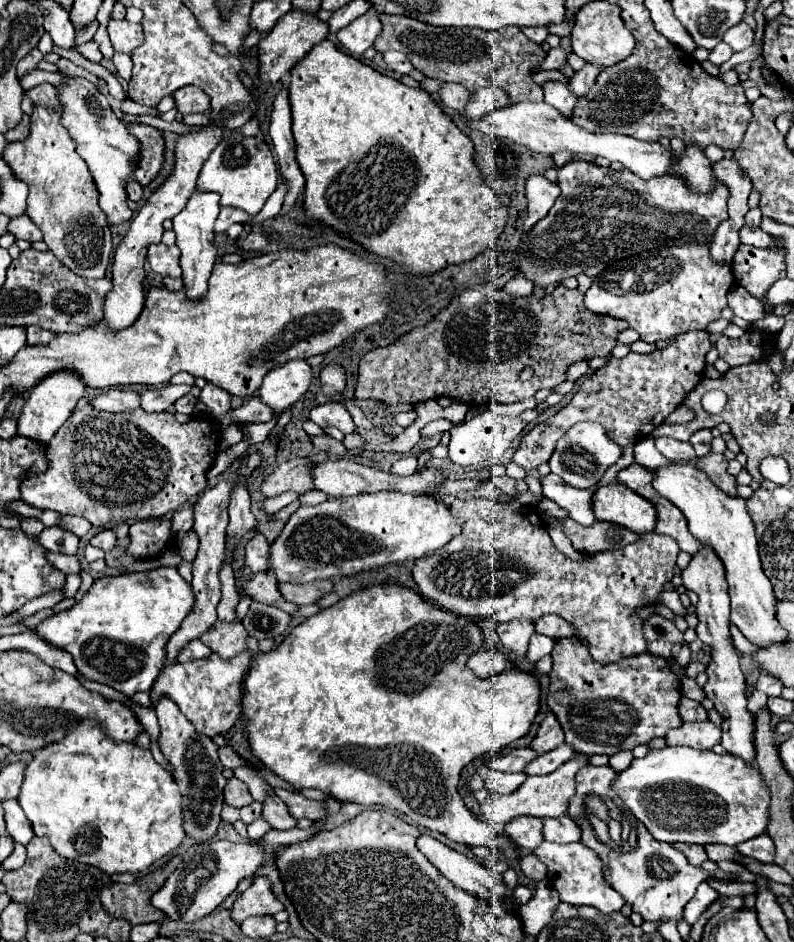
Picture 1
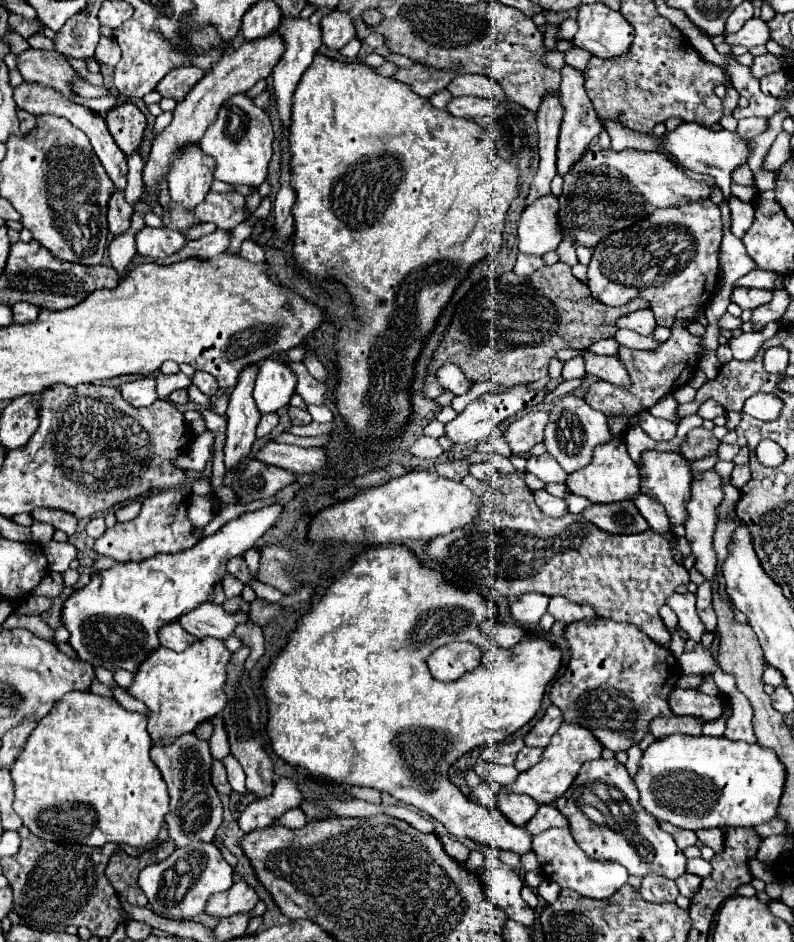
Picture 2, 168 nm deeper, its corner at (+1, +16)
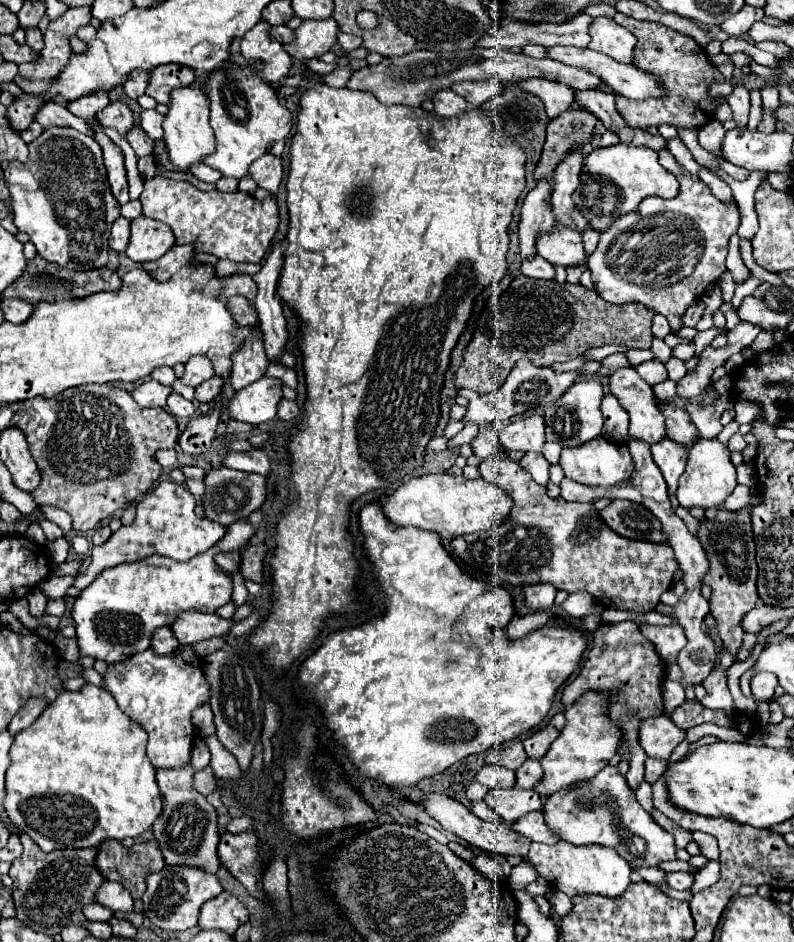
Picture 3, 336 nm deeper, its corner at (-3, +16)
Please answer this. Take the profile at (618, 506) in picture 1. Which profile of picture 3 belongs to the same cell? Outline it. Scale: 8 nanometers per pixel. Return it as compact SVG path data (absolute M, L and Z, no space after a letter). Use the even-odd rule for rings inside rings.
M596 436L596 440L590 440L580 448L562 448L560 466L566 478L574 482L580 482L586 486L614 486L632 474L634 460L628 452L628 444L618 444L618 442L606 440L604 436Z

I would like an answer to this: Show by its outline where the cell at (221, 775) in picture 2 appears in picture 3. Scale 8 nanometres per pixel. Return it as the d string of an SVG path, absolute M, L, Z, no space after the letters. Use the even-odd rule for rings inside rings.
M206 766L204 770L194 774L194 788L204 796L208 796L216 788L216 778L214 778L214 772L210 766Z

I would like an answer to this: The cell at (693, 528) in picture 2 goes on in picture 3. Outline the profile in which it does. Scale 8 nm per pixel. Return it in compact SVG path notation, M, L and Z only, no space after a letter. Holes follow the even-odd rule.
M698 438L690 448L688 448L688 464L684 474L680 476L680 484L676 490L676 498L684 508L692 506L702 506L702 508L714 508L720 506L728 494L736 486L736 468L730 460L730 450L726 444L722 444L718 438L706 440Z

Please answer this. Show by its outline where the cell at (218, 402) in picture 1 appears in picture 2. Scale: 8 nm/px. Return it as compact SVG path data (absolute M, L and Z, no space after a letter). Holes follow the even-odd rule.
M196 372L194 378L192 378L192 384L198 386L198 388L200 388L204 394L208 394L208 396L214 396L214 394L218 392L218 382L216 382L216 378L214 378L212 374L208 374L208 372Z

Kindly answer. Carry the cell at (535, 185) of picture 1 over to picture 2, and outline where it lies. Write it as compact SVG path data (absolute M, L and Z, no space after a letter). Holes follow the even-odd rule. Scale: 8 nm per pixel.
M544 194L524 208L518 226L518 246L522 254L542 256L558 248L562 234L556 216L558 198L554 194Z

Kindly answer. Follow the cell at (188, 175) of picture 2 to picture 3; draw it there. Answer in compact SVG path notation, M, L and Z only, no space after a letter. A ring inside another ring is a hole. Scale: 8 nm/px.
M184 86L176 88L170 94L168 112L164 116L162 128L164 128L164 140L168 146L168 156L174 166L178 166L182 172L188 172L188 166L192 162L202 162L206 152L212 152L214 148L214 132L208 124L208 98L198 86Z

